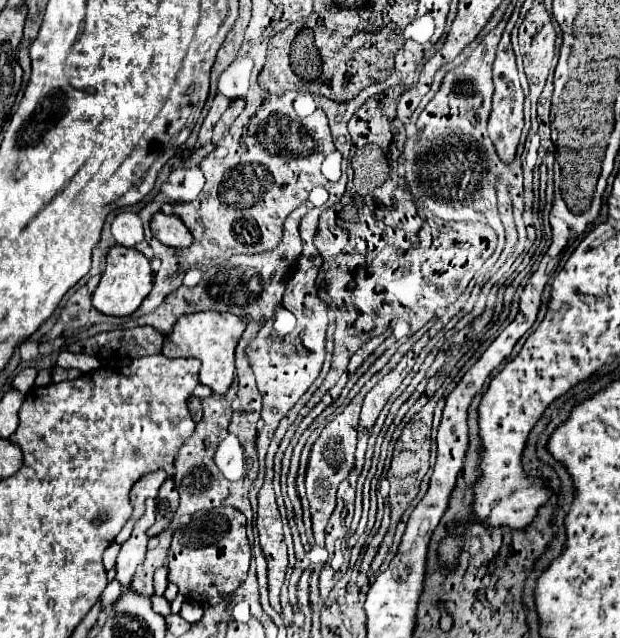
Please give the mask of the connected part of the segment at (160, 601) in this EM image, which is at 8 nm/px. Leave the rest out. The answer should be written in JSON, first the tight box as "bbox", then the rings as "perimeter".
{"bbox":[151,594,171,617],"perimeter":[[[154,594],[151,597],[152,608],[156,613],[166,617],[171,614],[170,602],[168,602],[163,596],[157,596]]]}

